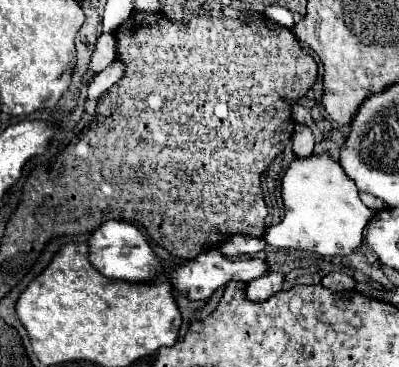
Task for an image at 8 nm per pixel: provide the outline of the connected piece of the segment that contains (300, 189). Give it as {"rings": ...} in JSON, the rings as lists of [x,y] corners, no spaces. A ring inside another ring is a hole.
{"rings":[[[329,154],[295,158],[283,174],[281,196],[285,218],[281,224],[271,226],[265,232],[265,242],[277,248],[311,250],[321,256],[347,256],[359,248],[363,228],[373,216],[373,212],[361,202],[355,182]]]}

